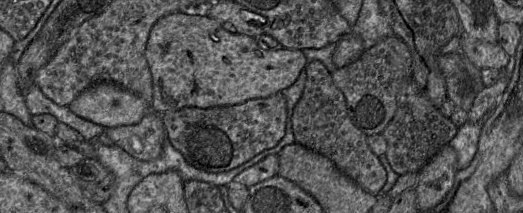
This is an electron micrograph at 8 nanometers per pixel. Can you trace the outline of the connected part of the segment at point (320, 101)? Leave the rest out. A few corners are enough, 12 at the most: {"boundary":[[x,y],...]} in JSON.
{"boundary":[[308,61],[296,143],[378,196],[387,172],[345,97]]}

